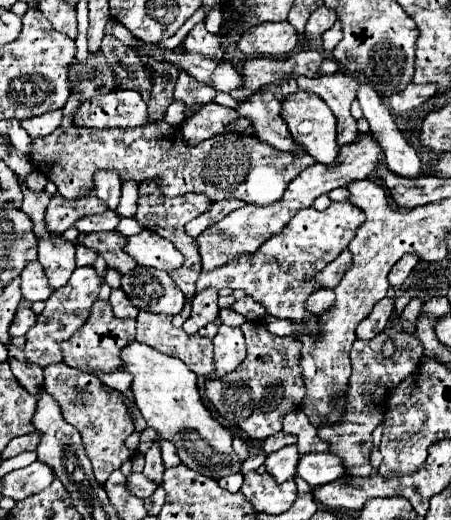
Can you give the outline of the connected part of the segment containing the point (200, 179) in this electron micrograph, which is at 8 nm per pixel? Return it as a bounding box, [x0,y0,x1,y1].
[32,122,314,206]

